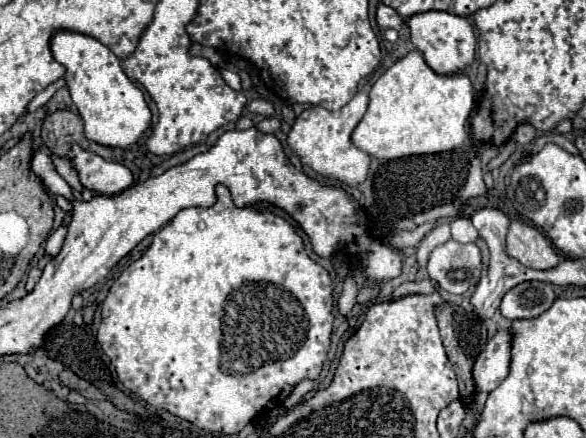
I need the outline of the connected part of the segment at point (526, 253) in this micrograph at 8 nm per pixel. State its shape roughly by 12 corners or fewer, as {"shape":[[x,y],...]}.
{"shape":[[510,223],[506,247],[530,269],[560,263],[536,227]]}

